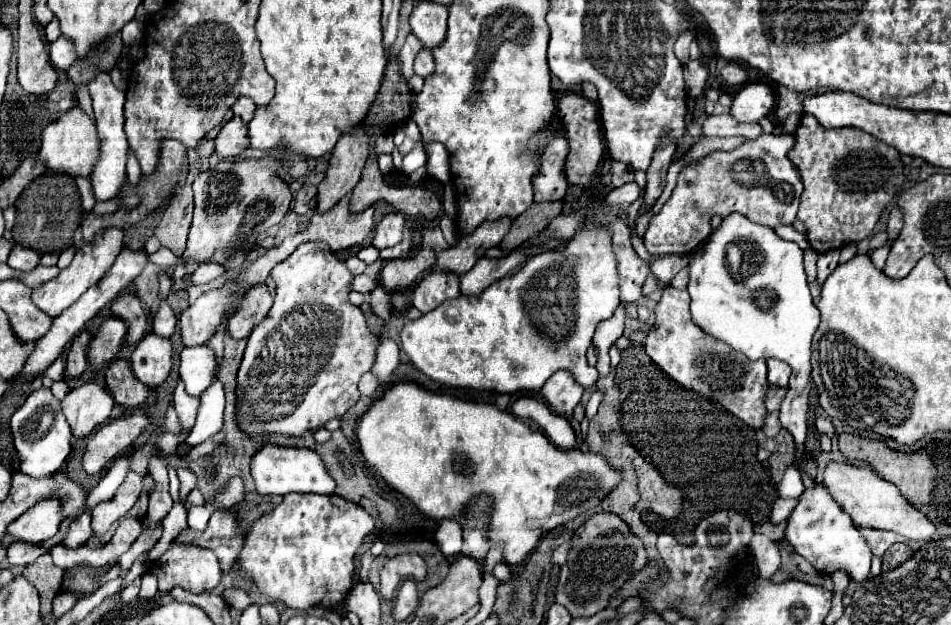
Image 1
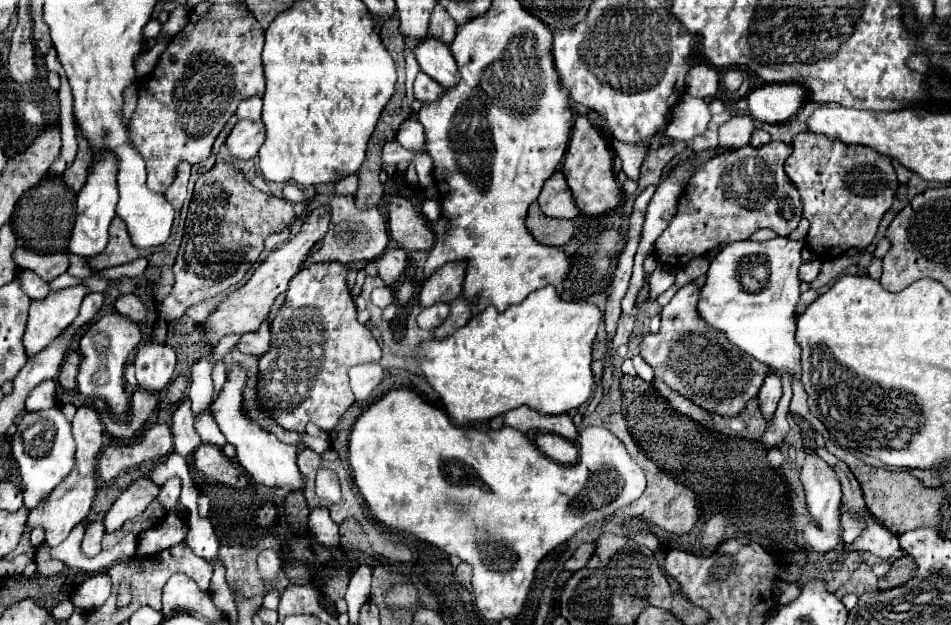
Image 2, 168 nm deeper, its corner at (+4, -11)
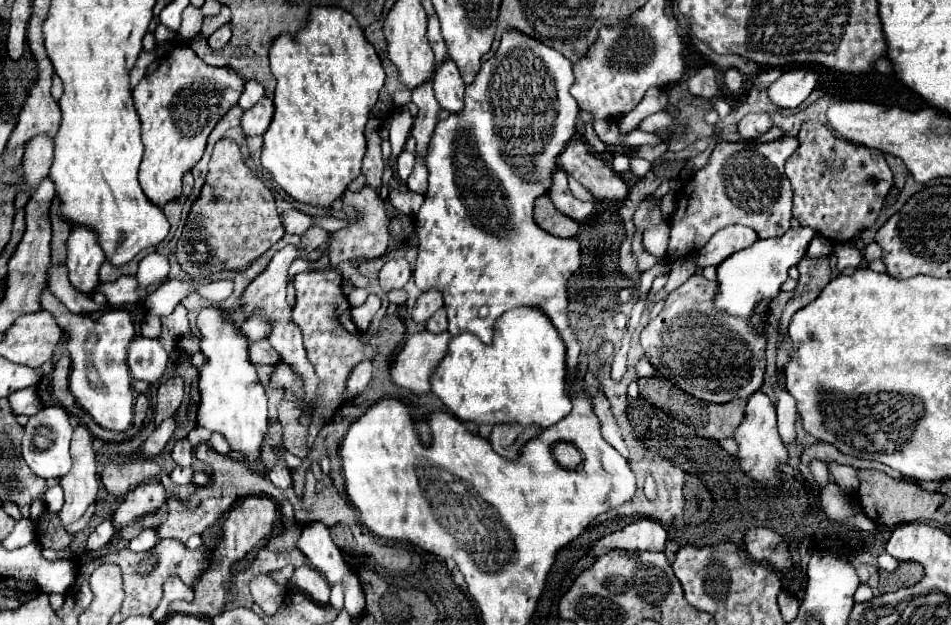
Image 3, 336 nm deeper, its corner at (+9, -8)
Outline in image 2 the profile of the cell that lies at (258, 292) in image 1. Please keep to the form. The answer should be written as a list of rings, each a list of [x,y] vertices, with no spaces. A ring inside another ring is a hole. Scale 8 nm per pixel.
[[[264,320],[264,326],[260,326],[260,330],[256,332],[248,332],[242,334],[240,342],[238,342],[238,350],[244,354],[252,354],[252,356],[262,356],[264,350],[268,350],[268,342],[270,342],[270,332],[268,332],[270,320]]]

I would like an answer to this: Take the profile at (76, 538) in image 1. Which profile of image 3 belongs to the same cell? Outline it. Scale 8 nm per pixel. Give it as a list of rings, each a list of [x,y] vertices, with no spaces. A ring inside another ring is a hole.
[[[103,521],[101,525],[97,525],[97,529],[89,535],[87,539],[87,549],[89,551],[97,551],[101,547],[105,547],[115,535],[115,527],[111,525],[111,521]]]

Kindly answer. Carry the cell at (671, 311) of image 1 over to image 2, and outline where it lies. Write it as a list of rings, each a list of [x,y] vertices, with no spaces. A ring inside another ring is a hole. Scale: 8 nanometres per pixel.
[[[694,284],[682,286],[674,298],[662,308],[662,326],[658,334],[646,334],[640,344],[640,356],[652,366],[662,382],[694,382],[692,386],[670,386],[700,408],[720,416],[740,416],[746,402],[756,398],[770,368],[746,352],[732,346],[726,336],[698,316],[696,302],[700,290]]]

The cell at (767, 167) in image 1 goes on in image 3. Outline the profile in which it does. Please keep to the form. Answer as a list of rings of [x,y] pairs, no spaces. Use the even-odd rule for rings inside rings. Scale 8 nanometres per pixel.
[[[783,137],[771,143],[719,143],[709,163],[695,173],[679,195],[677,211],[671,219],[667,257],[679,259],[695,255],[719,229],[727,225],[747,225],[759,239],[783,235],[791,227],[789,223],[793,217],[793,191],[785,175],[785,163],[797,147],[797,137]]]

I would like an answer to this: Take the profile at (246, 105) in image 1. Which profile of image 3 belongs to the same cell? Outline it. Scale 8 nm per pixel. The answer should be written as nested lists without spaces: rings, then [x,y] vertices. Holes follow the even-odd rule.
[[[247,81],[247,83],[245,83],[245,91],[241,93],[239,105],[241,105],[243,109],[251,109],[259,99],[263,99],[263,95],[265,95],[263,83],[259,83],[259,81]]]

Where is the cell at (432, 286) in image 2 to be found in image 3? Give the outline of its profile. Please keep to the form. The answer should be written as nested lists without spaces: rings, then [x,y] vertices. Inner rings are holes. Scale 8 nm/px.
[[[427,291],[427,293],[423,293],[423,295],[417,299],[415,307],[411,309],[411,319],[413,319],[415,323],[427,323],[427,319],[429,319],[439,307],[443,307],[443,297],[441,297],[441,293],[439,293],[439,291]]]

